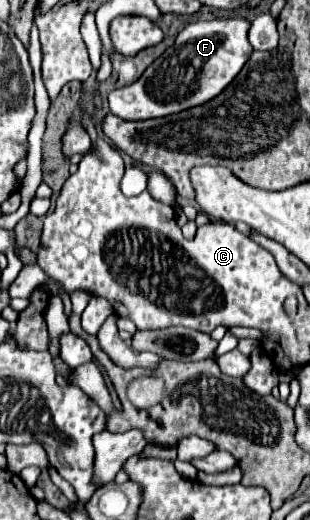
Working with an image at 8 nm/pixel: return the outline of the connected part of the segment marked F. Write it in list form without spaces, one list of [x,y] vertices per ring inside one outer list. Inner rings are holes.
[[[213,19],[213,21],[197,21],[197,23],[187,25],[177,35],[175,43],[159,59],[155,59],[135,83],[109,93],[111,113],[121,119],[129,119],[129,121],[157,119],[157,117],[181,113],[185,109],[203,105],[209,99],[215,99],[235,79],[235,75],[243,69],[243,65],[247,63],[247,59],[253,51],[253,47],[247,41],[249,25],[251,23],[247,19]]]

